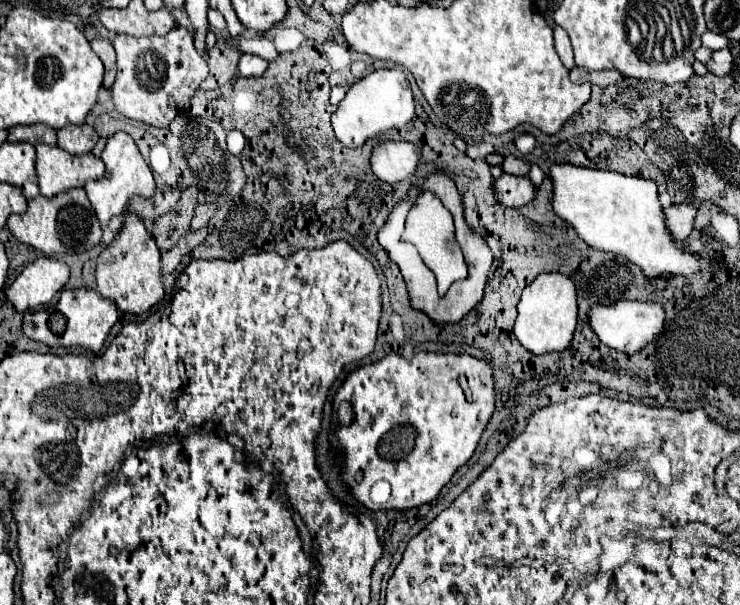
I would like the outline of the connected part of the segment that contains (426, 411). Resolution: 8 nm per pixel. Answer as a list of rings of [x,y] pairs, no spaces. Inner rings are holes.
[[[422,351],[406,359],[398,353],[388,353],[380,361],[362,365],[348,373],[332,399],[332,411],[336,411],[342,401],[352,405],[354,419],[350,425],[338,427],[330,433],[330,451],[342,457],[342,465],[338,467],[340,479],[350,487],[352,497],[370,511],[404,511],[436,499],[454,471],[472,457],[480,435],[494,411],[492,367],[486,361],[474,359],[470,355]],[[378,479],[388,481],[392,487],[390,499],[384,505],[374,505],[370,499],[370,487]]]

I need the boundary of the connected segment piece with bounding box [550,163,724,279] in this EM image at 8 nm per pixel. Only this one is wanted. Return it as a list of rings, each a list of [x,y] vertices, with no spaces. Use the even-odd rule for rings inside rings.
[[[552,163],[550,179],[554,187],[554,213],[568,221],[590,247],[628,257],[644,271],[646,277],[652,279],[670,273],[692,275],[700,271],[716,273],[724,269],[716,261],[682,251],[682,247],[672,241],[670,233],[666,231],[654,181],[622,175],[616,171],[576,167],[570,163]]]

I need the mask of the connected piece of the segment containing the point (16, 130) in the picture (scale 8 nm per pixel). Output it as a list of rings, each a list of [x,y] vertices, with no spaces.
[[[32,123],[26,127],[12,127],[8,141],[28,141],[32,145],[46,143],[46,145],[56,145],[56,129],[46,127],[44,123]]]

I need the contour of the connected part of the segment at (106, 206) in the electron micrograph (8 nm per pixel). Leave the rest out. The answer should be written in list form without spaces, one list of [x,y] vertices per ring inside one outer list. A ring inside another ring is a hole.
[[[114,133],[106,147],[104,147],[104,157],[102,157],[104,165],[106,165],[106,173],[102,179],[98,181],[88,181],[84,185],[84,191],[96,211],[96,217],[100,221],[100,225],[108,225],[108,221],[112,217],[118,217],[132,195],[142,195],[142,197],[152,197],[156,187],[154,187],[154,177],[152,177],[152,171],[148,167],[148,163],[144,161],[144,157],[140,155],[134,139],[128,135],[128,133]]]

